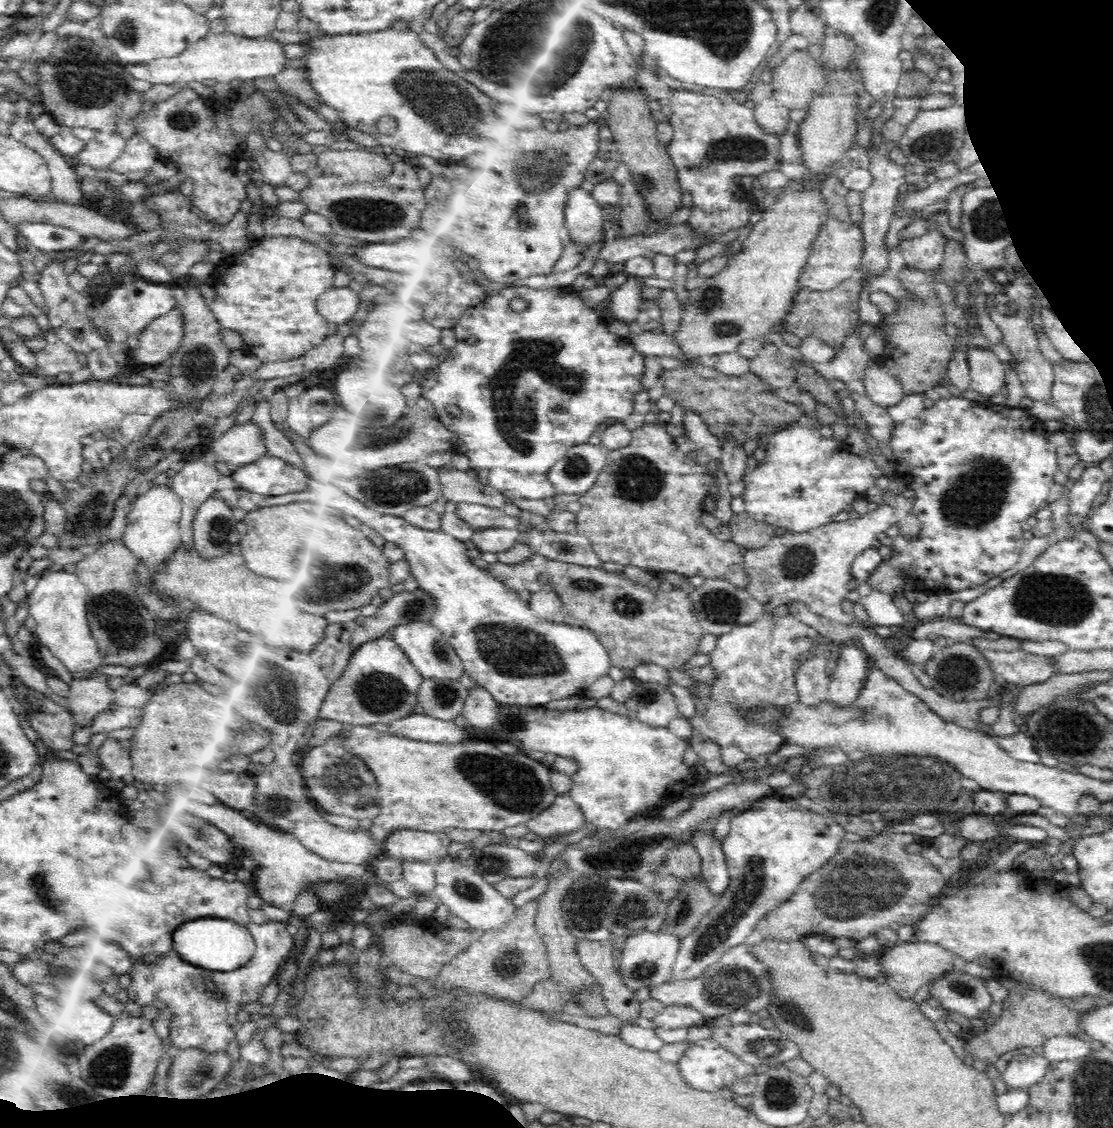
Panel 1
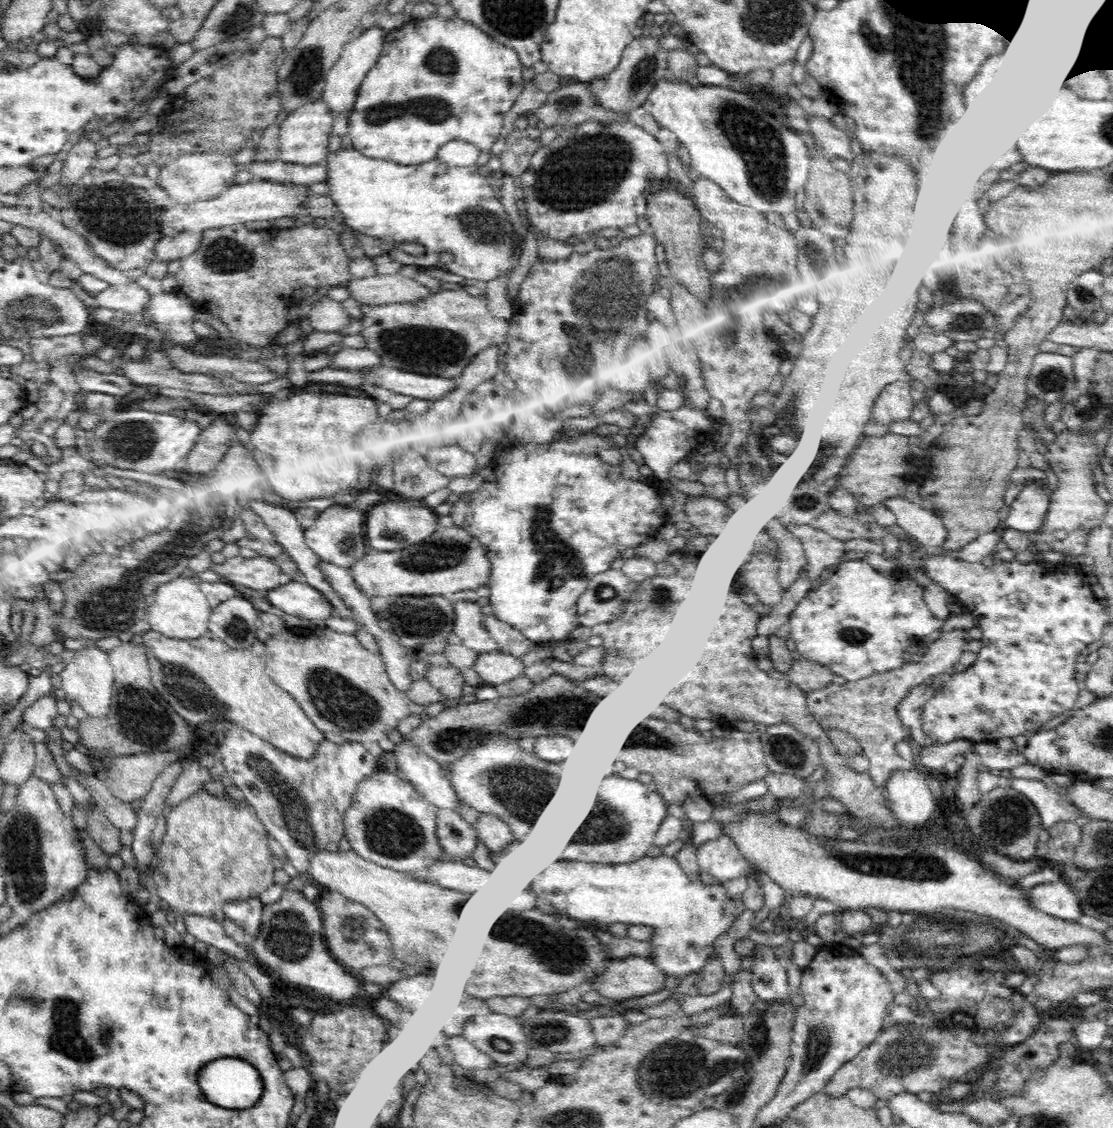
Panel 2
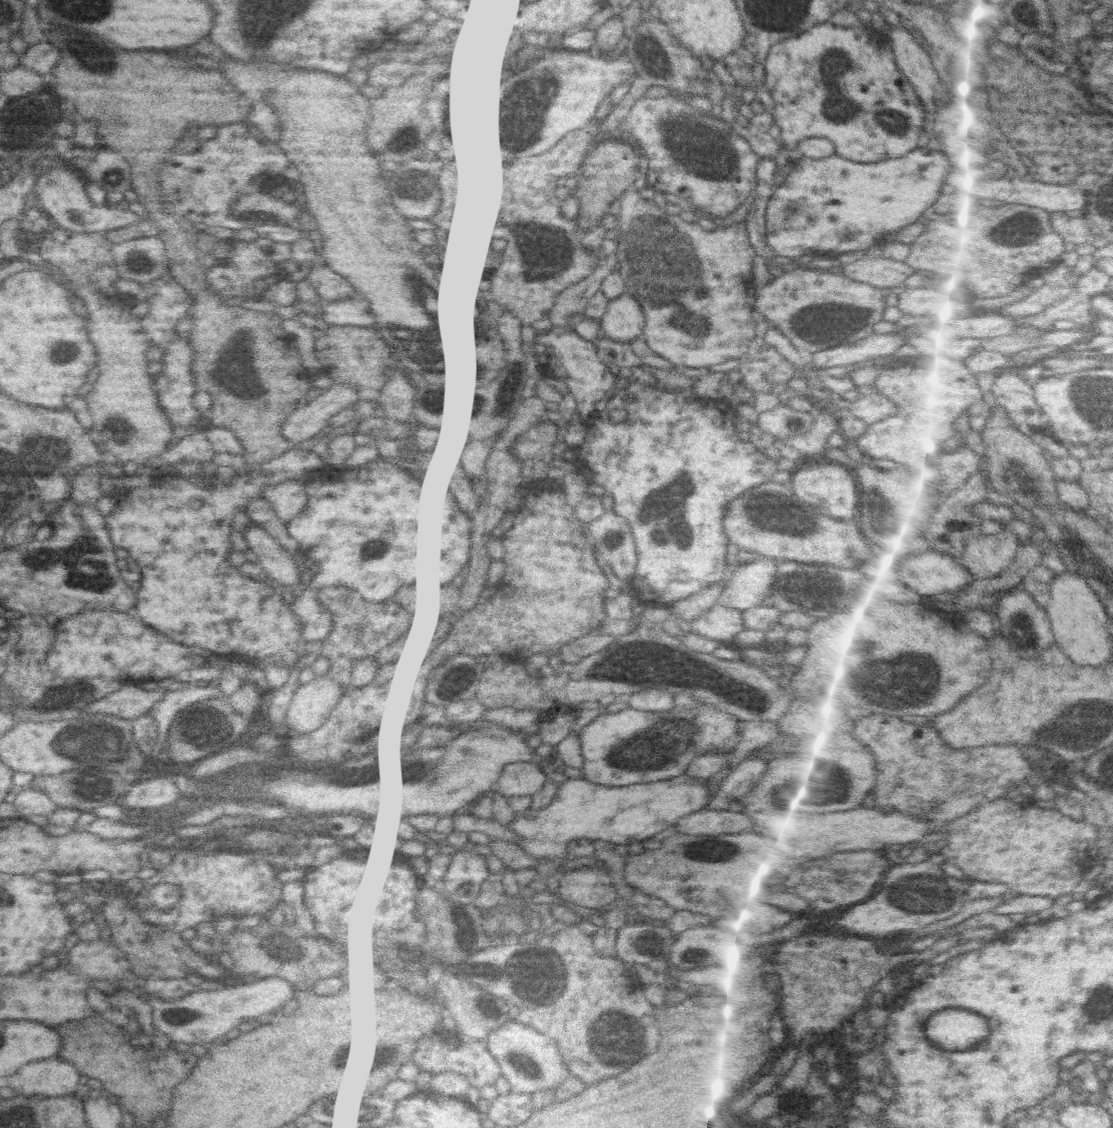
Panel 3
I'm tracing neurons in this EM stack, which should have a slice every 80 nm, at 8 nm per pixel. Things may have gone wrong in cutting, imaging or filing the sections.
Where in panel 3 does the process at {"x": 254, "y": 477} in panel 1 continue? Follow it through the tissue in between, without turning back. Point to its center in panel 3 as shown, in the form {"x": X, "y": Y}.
{"x": 934, "y": 572}

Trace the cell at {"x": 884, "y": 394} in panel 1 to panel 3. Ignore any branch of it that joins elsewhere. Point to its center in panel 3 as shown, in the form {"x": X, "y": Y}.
{"x": 309, "y": 419}

